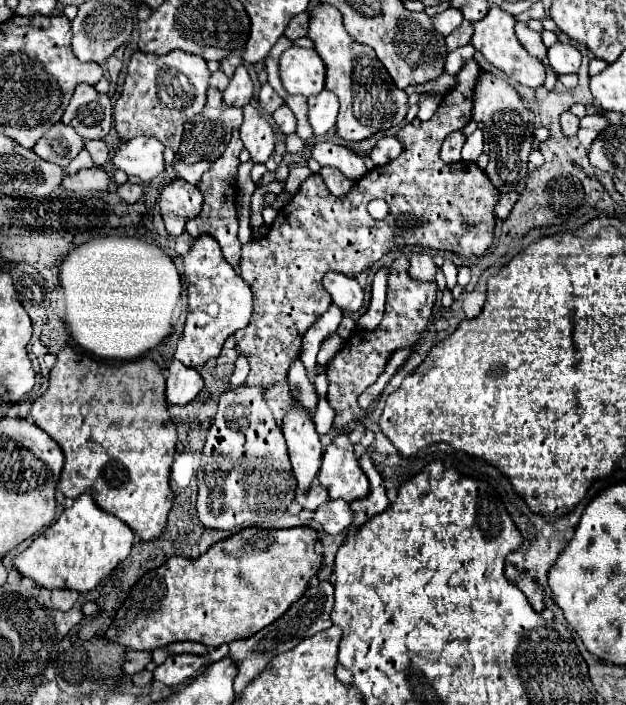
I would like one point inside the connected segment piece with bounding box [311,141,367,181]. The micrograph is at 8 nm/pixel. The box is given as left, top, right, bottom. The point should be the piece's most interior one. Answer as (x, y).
(351, 165)

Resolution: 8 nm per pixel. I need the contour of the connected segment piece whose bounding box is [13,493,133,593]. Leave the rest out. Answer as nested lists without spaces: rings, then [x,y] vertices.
[[[81,495],[47,527],[23,553],[13,559],[15,569],[45,589],[73,589],[87,593],[121,563],[133,543],[133,531],[113,515],[105,515],[91,495]]]

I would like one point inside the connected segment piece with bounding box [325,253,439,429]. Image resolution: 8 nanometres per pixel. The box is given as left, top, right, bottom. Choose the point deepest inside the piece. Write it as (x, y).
(409, 303)

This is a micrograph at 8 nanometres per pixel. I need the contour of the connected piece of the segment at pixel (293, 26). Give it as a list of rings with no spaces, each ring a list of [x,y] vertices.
[[[307,11],[301,15],[295,15],[285,29],[285,37],[289,37],[291,41],[305,37],[305,35],[307,35]]]

